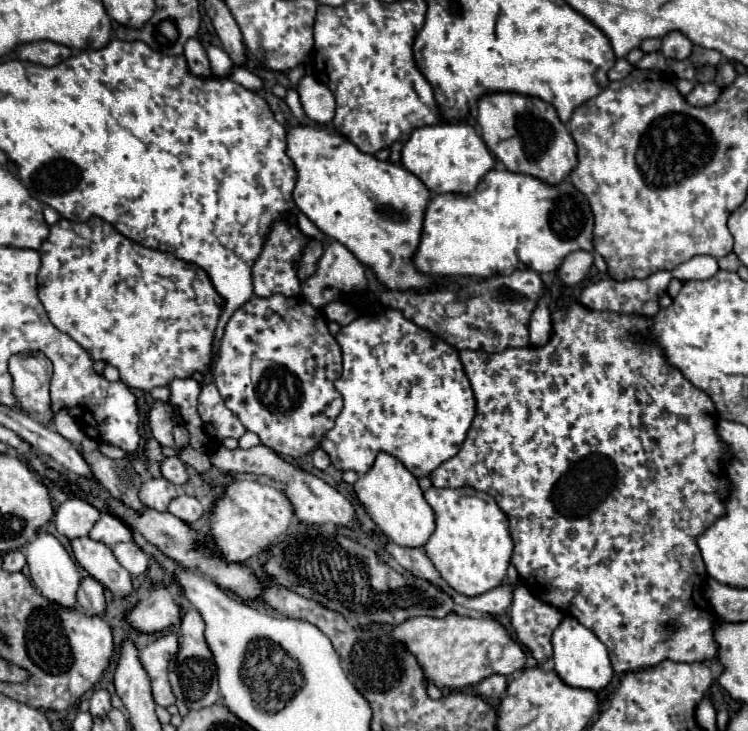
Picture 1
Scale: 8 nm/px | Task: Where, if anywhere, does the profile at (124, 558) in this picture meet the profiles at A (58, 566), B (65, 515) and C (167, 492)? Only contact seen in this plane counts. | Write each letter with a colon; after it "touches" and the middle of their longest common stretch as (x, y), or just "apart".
A: apart
B: apart
C: apart

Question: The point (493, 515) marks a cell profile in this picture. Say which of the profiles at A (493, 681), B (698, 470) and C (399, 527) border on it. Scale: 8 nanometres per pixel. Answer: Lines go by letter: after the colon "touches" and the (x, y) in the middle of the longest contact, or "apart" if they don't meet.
A: apart
B: touches (496, 505)
C: touches (433, 518)

